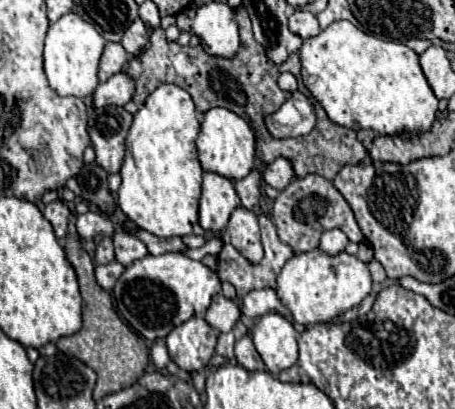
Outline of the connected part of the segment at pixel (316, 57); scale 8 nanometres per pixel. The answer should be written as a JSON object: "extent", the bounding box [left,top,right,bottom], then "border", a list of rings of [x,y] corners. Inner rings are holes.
{"extent":[300,22,438,136],"border":[[[332,22],[318,36],[306,38],[300,48],[302,80],[310,94],[322,104],[328,118],[344,128],[370,128],[384,136],[402,132],[426,132],[432,128],[438,112],[438,98],[434,96],[420,64],[418,54],[402,42],[384,42],[358,30],[352,22]]]}

